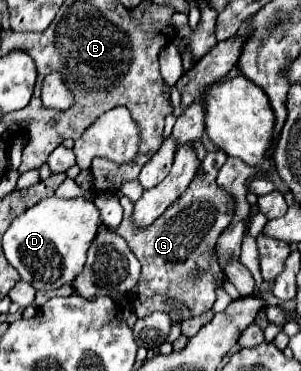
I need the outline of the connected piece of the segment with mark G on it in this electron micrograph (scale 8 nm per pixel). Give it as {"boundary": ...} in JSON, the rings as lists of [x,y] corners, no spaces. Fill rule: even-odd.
{"boundary":[[[224,151],[208,153],[202,161],[202,175],[192,181],[192,185],[182,193],[178,201],[174,201],[162,217],[158,217],[150,227],[136,229],[130,219],[130,209],[134,209],[134,203],[130,199],[122,199],[124,207],[124,221],[116,229],[130,245],[132,253],[142,263],[142,275],[136,285],[136,289],[130,291],[130,299],[134,305],[136,315],[150,315],[154,311],[170,313],[170,317],[176,321],[176,313],[170,309],[166,299],[174,299],[178,305],[184,305],[192,317],[202,315],[212,309],[216,301],[216,289],[224,285],[226,277],[219,267],[216,257],[210,260],[210,267],[198,281],[192,281],[190,269],[196,265],[196,259],[202,255],[202,251],[216,247],[218,235],[230,225],[236,201],[230,193],[218,187],[216,175],[220,167],[226,163],[228,155]]]}

